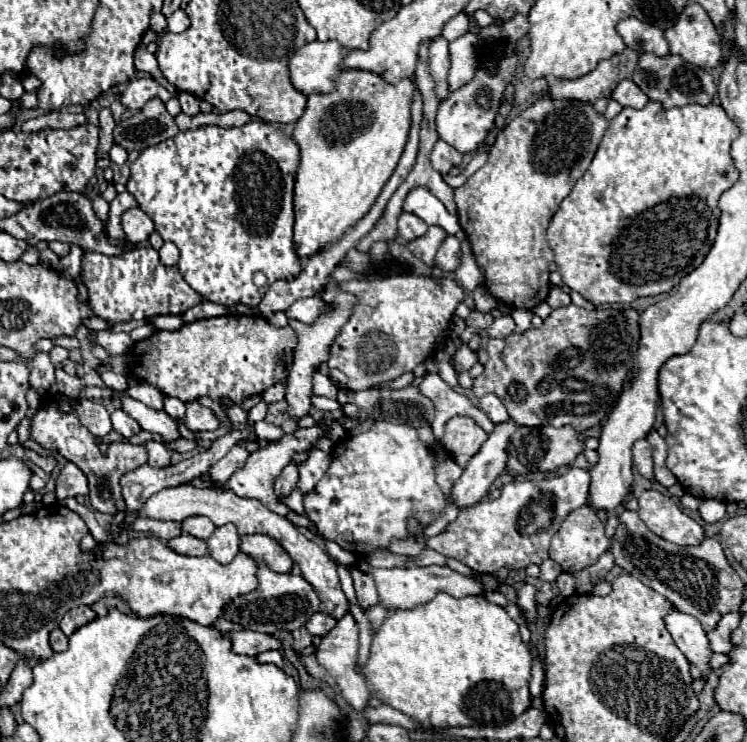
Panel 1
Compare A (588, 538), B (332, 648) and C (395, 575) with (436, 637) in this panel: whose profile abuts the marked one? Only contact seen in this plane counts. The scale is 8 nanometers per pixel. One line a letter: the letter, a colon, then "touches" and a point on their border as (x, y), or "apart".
A: apart
B: touches (365, 681)
C: touches (434, 596)

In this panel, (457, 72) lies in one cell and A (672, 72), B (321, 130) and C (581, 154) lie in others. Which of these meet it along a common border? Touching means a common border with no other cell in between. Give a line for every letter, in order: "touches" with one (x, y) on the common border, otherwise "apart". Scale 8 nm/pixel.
A: apart
B: apart
C: apart

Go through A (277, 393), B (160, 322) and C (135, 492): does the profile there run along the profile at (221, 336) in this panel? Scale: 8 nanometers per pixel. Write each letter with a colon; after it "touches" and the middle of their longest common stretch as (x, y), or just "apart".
A: touches (272, 386)
B: touches (169, 329)
C: touches (230, 401)

